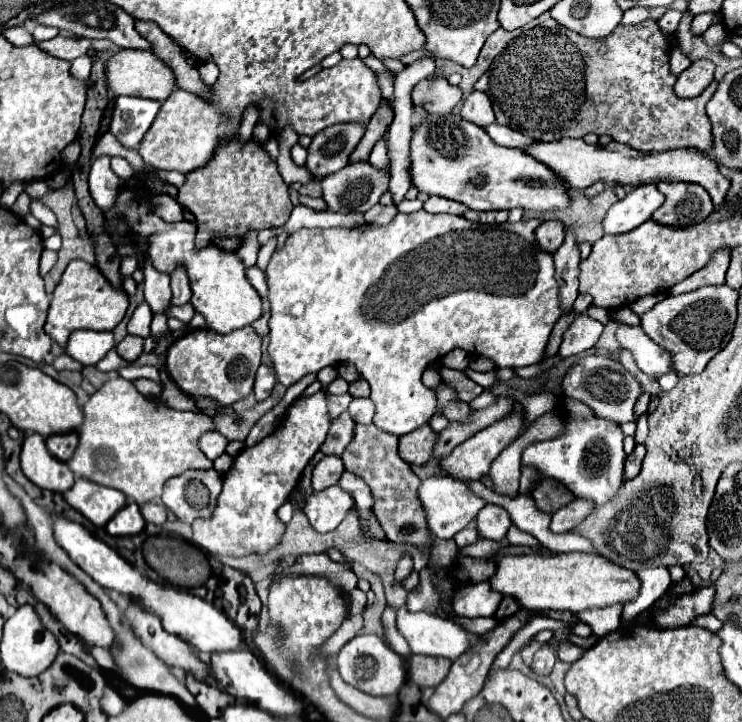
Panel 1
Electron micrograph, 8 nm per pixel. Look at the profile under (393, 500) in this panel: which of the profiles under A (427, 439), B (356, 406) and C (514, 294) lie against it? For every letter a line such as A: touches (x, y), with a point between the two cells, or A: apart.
A: touches (399, 455)
B: touches (363, 423)
C: touches (384, 429)

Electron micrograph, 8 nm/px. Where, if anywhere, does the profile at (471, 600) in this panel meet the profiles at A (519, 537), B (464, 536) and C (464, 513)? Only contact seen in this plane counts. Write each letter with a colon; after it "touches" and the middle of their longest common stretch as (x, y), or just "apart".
A: apart
B: apart
C: apart

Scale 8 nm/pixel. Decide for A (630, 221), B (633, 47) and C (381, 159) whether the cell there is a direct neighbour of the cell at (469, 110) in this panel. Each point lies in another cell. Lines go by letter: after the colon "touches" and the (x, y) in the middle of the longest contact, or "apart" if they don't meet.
A: apart
B: touches (489, 100)
C: apart

